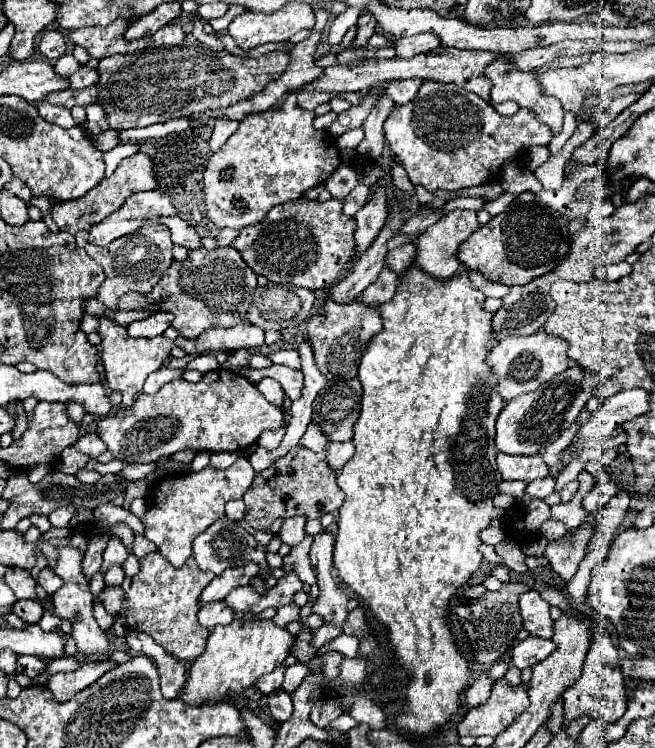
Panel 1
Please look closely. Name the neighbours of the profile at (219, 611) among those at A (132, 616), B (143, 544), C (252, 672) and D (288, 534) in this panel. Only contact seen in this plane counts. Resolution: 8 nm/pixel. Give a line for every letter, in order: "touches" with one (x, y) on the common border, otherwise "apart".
A: touches (199, 621)
B: apart
C: touches (221, 624)
D: apart

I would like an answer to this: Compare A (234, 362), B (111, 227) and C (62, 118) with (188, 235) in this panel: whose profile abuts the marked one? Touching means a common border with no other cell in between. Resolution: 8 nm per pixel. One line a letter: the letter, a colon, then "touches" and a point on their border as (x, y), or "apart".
A: apart
B: touches (168, 216)
C: apart

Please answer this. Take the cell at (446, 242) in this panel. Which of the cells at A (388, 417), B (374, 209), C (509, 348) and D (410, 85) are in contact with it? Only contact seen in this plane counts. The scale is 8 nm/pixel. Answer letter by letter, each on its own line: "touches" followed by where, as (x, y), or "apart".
A: touches (435, 276)
B: apart
C: apart
D: apart

